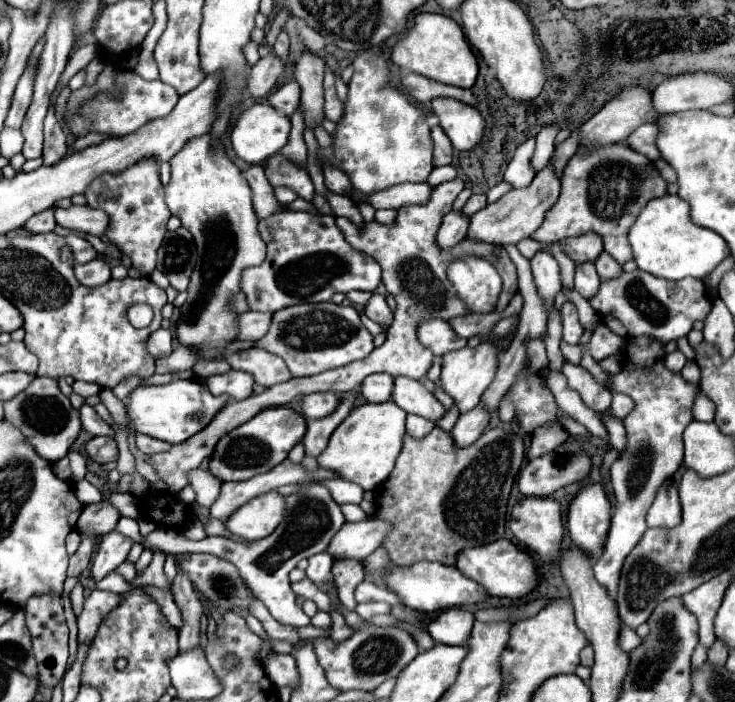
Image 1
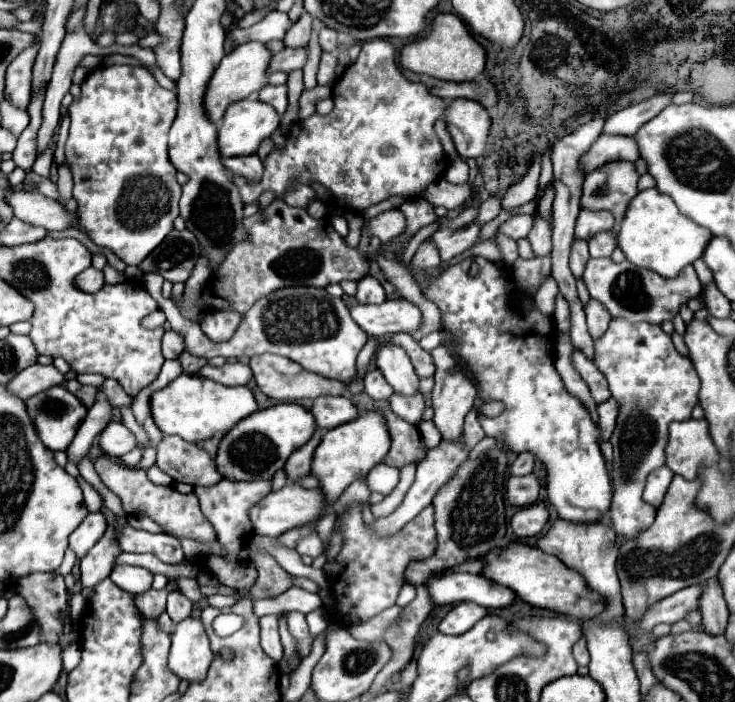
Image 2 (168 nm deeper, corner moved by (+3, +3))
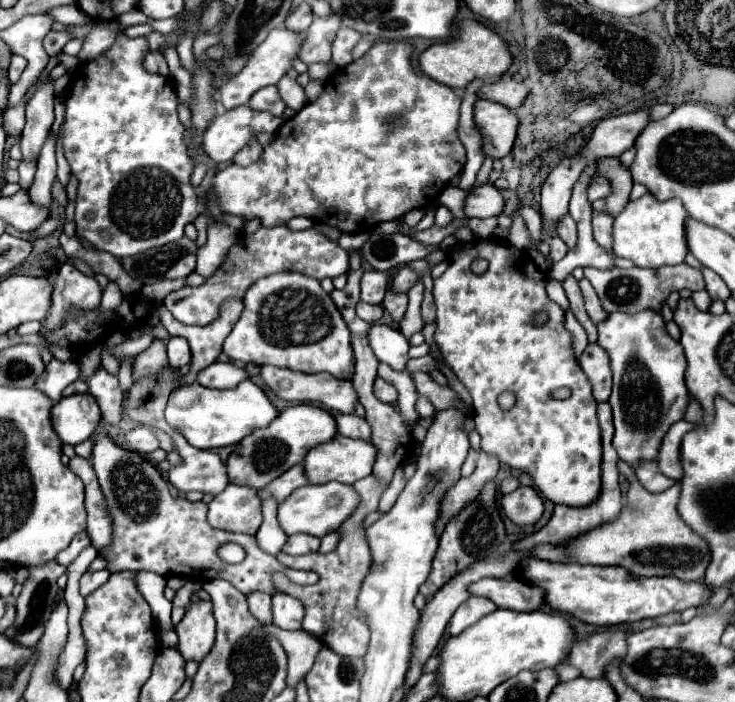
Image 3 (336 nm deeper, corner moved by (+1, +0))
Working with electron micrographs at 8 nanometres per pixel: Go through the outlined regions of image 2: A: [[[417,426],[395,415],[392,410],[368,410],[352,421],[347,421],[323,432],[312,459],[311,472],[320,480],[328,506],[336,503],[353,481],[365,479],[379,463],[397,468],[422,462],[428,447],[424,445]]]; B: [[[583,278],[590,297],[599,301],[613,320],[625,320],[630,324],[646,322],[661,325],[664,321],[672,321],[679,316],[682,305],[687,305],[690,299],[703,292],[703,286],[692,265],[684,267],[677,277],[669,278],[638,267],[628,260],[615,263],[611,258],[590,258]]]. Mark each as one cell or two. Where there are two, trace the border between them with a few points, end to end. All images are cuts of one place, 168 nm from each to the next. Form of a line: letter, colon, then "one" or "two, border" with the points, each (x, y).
A: two, border (382, 411), (391, 442), (390, 448), (383, 459), (384, 461)
B: one

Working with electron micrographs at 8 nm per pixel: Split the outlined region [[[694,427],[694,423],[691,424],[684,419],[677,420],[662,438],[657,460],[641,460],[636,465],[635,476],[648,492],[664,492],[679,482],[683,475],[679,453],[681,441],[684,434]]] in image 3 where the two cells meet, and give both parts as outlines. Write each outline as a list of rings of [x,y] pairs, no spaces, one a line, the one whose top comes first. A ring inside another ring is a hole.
[[[684,419],[677,420],[670,426],[668,432],[662,438],[660,449],[657,451],[657,467],[661,475],[679,482],[683,475],[680,463],[680,445],[684,434],[687,434],[695,424]]]
[[[641,460],[634,470],[638,482],[640,482],[648,492],[664,492],[677,483],[677,481],[661,475],[657,467],[657,460]]]

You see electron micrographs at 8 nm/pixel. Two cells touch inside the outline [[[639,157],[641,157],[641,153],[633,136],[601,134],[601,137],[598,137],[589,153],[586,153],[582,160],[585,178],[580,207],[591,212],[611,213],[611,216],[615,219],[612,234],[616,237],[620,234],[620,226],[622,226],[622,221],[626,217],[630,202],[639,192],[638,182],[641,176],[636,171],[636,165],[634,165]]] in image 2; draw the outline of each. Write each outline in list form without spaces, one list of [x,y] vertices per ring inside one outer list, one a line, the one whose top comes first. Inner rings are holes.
[[[601,134],[582,160],[583,174],[610,161],[635,162],[641,157],[636,139],[627,135]]]
[[[619,160],[603,163],[603,165],[591,170],[590,173],[585,174],[580,198],[581,209],[611,213],[611,216],[615,219],[612,234],[617,237],[620,234],[620,226],[622,226],[622,221],[626,217],[630,202],[639,192],[638,182],[640,177],[634,162]]]

